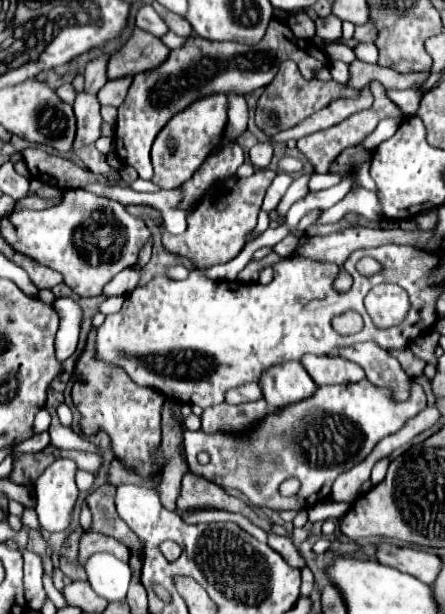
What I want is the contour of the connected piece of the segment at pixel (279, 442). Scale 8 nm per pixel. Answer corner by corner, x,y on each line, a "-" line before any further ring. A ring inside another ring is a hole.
369,379
347,385
317,385
311,397
271,411
249,431
233,435
207,435
201,429
185,431
187,463
193,473
205,475
219,487
239,489
257,507
271,511
309,509
323,501
323,487
327,499
339,473
349,471
355,461
361,463
383,437
399,431
425,405
425,393
415,381
411,381
409,399
403,403
391,399
389,387
375,387
-
201,451
211,455
211,463
201,465
197,461
197,453
-
289,477
301,481
301,491
295,497
281,497
279,485
-
255,485
261,487
255,489

